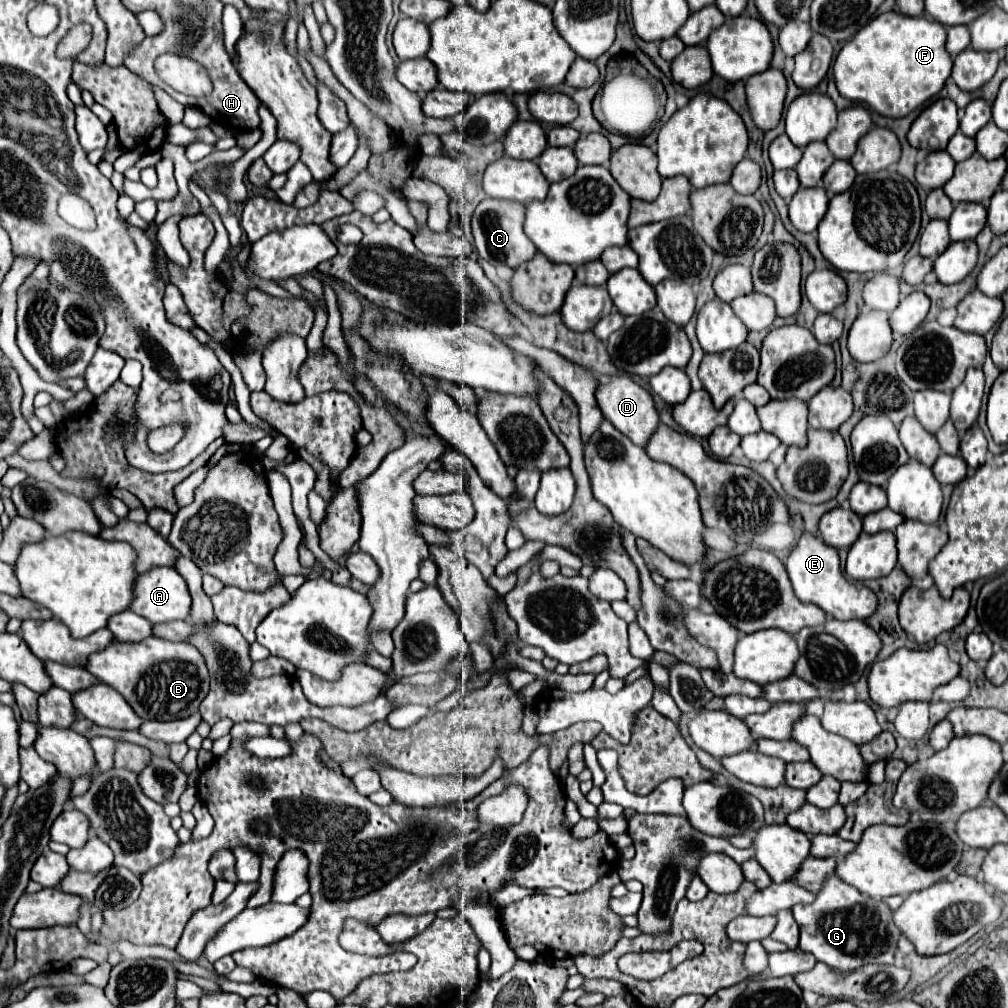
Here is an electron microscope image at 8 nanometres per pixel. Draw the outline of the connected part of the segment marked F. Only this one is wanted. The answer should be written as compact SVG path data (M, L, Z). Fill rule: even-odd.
M885 12L841 48L833 74L841 96L861 102L881 116L903 118L941 92L951 66L953 60L945 50L945 26L929 18Z

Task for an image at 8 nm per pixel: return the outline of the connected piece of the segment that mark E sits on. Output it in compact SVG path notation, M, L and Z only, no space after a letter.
M803 534L799 544L791 550L785 562L787 574L793 582L793 590L801 602L823 608L837 620L865 620L877 610L877 596L871 588L847 582L839 568L839 554L833 546L827 546L813 534Z

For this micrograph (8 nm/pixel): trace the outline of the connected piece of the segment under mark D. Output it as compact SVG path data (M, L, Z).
M613 376L611 378L611 384L601 384L599 390L597 390L597 402L599 402L599 408L601 412L605 412L603 416L621 432L625 434L633 444L645 448L649 438L653 436L653 432L657 430L659 426L659 414L657 414L657 408L653 404L653 398L651 394L641 388L639 384L635 384L631 378L627 376Z

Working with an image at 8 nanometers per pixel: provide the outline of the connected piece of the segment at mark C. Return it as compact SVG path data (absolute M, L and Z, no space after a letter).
M485 198L473 214L473 236L475 236L475 248L479 256L485 260L503 262L509 268L517 268L521 262L527 262L529 258L533 258L537 248L525 236L523 220L525 220L525 204L511 202L511 200Z

